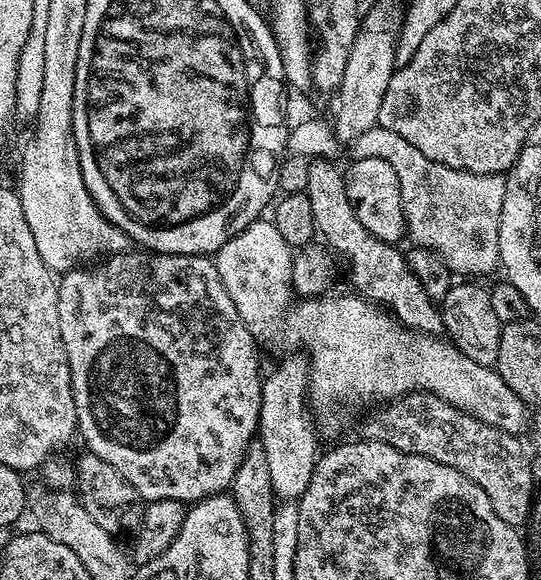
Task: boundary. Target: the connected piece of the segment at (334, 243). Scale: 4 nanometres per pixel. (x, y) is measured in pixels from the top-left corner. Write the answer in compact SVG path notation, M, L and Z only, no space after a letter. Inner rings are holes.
M312 158L309 165L309 185L306 192L309 197L309 205L313 208L313 221L318 238L338 256L344 255L347 258L347 263L351 266L351 279L355 282L354 290L364 299L370 299L372 303L382 305L399 322L409 328L428 333L438 332L441 327L440 308L432 303L431 298L423 292L417 277L413 277L413 273L407 267L404 252L402 250L399 252L400 248L396 244L386 243L373 237L373 233L369 233L369 229L365 229L365 225L361 225L361 221L357 221L355 210L349 201L349 193L345 189L344 172L337 164L339 163L330 158Z

